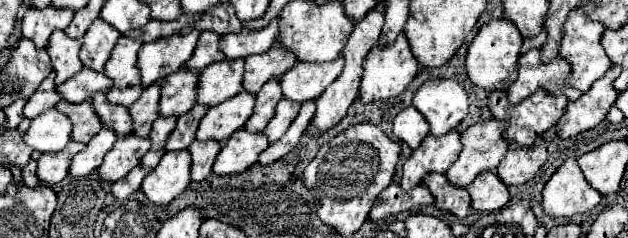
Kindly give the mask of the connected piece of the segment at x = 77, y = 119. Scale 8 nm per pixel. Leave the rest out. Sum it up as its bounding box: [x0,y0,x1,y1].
[57,99,103,143]

